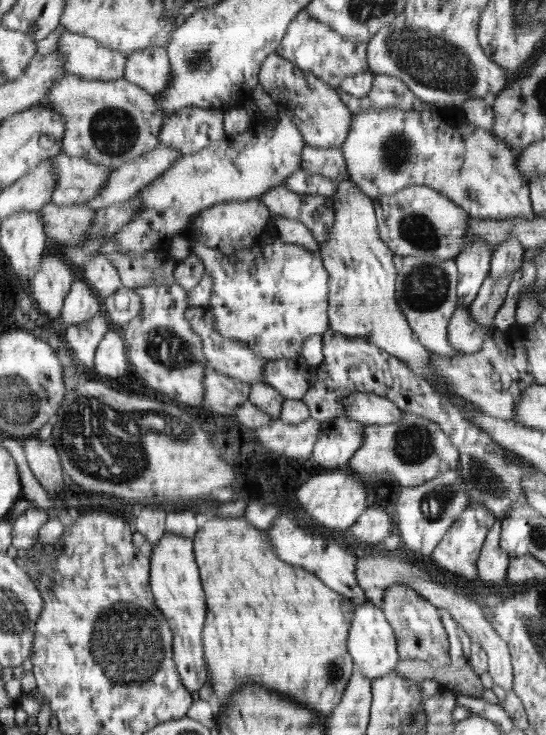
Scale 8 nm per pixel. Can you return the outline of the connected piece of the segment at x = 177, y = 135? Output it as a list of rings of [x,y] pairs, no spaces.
[[[198,106],[182,108],[165,119],[159,146],[176,148],[190,155],[214,144],[225,135],[222,108],[204,110]]]

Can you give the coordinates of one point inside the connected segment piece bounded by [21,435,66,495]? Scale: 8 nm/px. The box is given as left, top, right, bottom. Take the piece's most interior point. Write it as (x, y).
(42, 458)

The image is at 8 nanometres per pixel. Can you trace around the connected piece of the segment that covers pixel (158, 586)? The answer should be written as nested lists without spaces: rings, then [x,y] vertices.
[[[166,532],[152,548],[153,568],[150,588],[153,588],[158,608],[165,613],[172,628],[173,660],[181,676],[181,684],[190,692],[198,692],[207,682],[207,668],[203,632],[205,628],[206,603],[200,569],[194,562],[192,539]]]

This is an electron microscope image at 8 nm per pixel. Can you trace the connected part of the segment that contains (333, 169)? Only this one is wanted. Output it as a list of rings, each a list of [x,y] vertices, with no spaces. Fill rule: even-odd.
[[[308,143],[302,151],[301,169],[311,174],[320,174],[335,183],[341,182],[347,174],[344,157],[336,147],[318,148]]]

